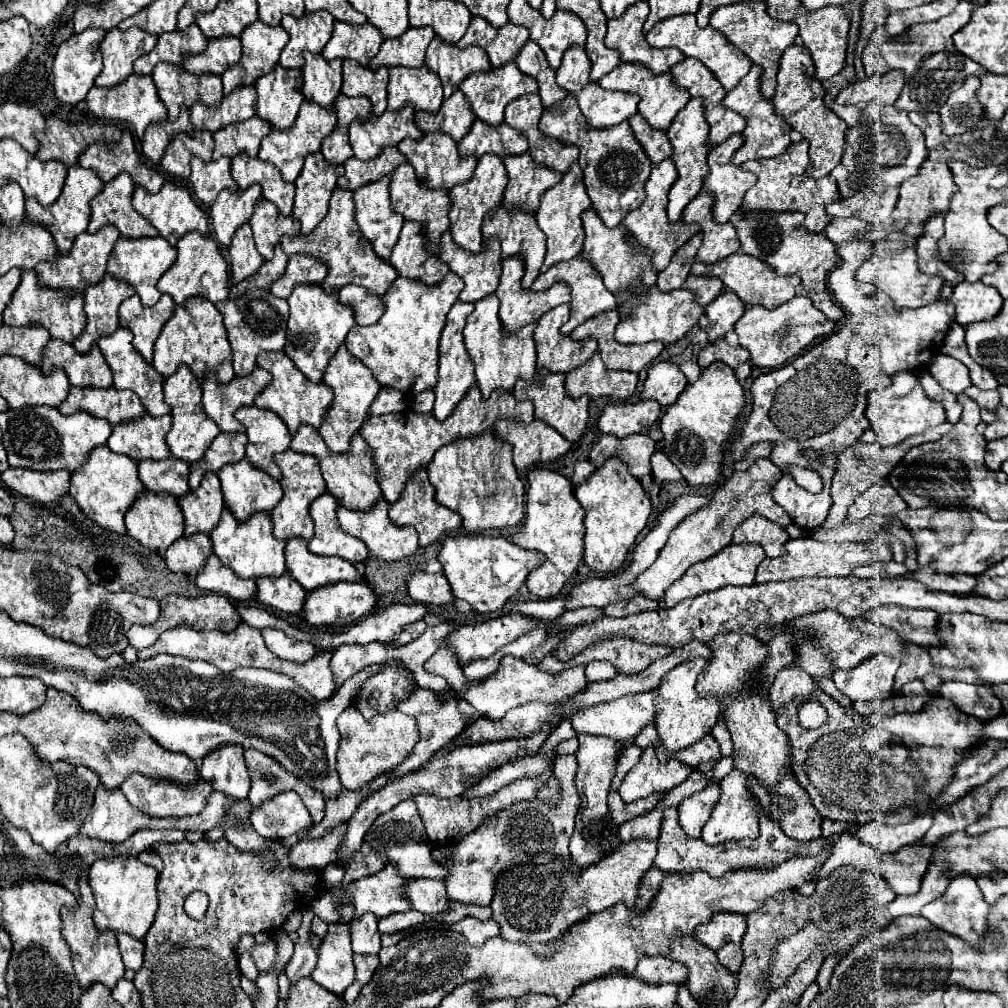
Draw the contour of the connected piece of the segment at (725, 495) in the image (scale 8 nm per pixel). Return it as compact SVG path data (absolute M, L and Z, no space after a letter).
M759 458L745 472L733 472L731 478L727 478L723 486L715 490L715 494L711 496L711 502L705 508L687 516L669 534L667 544L659 552L659 558L647 572L643 572L643 576L639 576L639 580L635 582L635 588L639 588L639 592L651 600L661 600L665 588L669 588L675 580L679 580L687 572L687 568L691 568L695 562L711 558L727 544L731 544L733 530L753 514L765 516L767 520L783 528L789 526L791 518L787 516L787 512L771 500L771 488L775 480L779 480L779 468L769 458Z

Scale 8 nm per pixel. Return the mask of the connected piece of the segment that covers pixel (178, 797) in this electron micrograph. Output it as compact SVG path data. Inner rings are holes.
M143 774L127 776L119 788L135 808L143 810L149 816L157 816L157 818L165 818L165 816L181 818L181 816L199 814L203 810L207 796L213 792L211 782L207 782L203 778L199 778L197 784L191 784L189 788L181 788L179 784L175 784L171 780L153 780L153 778L147 778Z

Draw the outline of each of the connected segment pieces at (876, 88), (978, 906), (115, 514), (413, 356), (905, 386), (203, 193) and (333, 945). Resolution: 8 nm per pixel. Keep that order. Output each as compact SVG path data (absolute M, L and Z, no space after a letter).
M903 72L899 76L877 76L877 78L867 78L859 80L855 84L849 84L843 88L835 102L837 104L853 104L853 106L865 106L871 100L883 102L883 104L893 104L897 96L901 94L903 88Z
M959 874L955 878L951 878L947 892L943 894L943 898L927 904L921 914L925 916L929 922L933 922L937 928L951 932L953 936L959 936L963 940L967 940L969 944L979 944L979 940L983 938L983 934L987 934L987 912L989 912L989 904L985 902L975 878L971 874Z
M107 444L97 446L95 452L91 450L87 460L75 472L71 472L69 482L71 482L69 494L77 500L79 508L91 520L95 520L99 526L103 526L103 528L107 528L111 532L125 534L127 506L131 506L135 502L135 498L139 496L139 492L143 490L143 484L137 478L137 462L133 458L111 452L107 448Z
M447 272L447 276L435 286L399 276L383 296L383 316L375 324L355 326L347 334L345 342L349 352L367 368L371 368L381 386L391 386L413 396L425 388L435 388L439 336L445 324L445 316L461 290L463 280L459 280L459 276L453 272Z
M899 372L891 376L891 386L873 390L867 398L867 410L865 416L871 422L871 428L879 436L881 446L895 446L901 440L923 434L929 426L937 426L945 422L945 412L939 402L933 402L925 396L919 380L913 376L913 372Z
M223 156L221 160L211 160L211 162L193 158L189 186L193 186L195 196L207 206L215 202L215 196L223 188L231 188L235 192L235 188L239 186L231 176L231 158Z
M329 924L329 932L323 938L317 954L319 960L311 978L325 990L341 996L355 978L349 926Z

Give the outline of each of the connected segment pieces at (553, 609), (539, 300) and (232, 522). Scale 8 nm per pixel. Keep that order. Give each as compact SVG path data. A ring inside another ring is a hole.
M551 598L551 600L537 600L537 602L517 602L511 612L519 612L519 614L527 614L527 616L535 616L541 620L555 620L565 612L565 600L559 598Z
M507 256L503 258L503 274L501 274L501 282L499 282L499 288L497 288L497 296L499 296L499 302L501 302L501 308L499 308L499 318L503 322L503 328L505 332L515 332L519 328L523 328L525 324L529 322L535 322L539 320L539 316L543 316L543 312L559 306L559 304L565 304L571 300L569 296L569 286L563 284L563 282L557 282L553 284L549 290L543 290L543 292L533 292L531 288L525 290L521 286L521 278L525 274L525 262L521 260L521 256Z
M225 506L219 524L211 530L213 552L241 578L259 576L281 576L285 572L285 540L277 540L271 530L271 518L267 512L255 512L249 520L239 522L233 512Z

